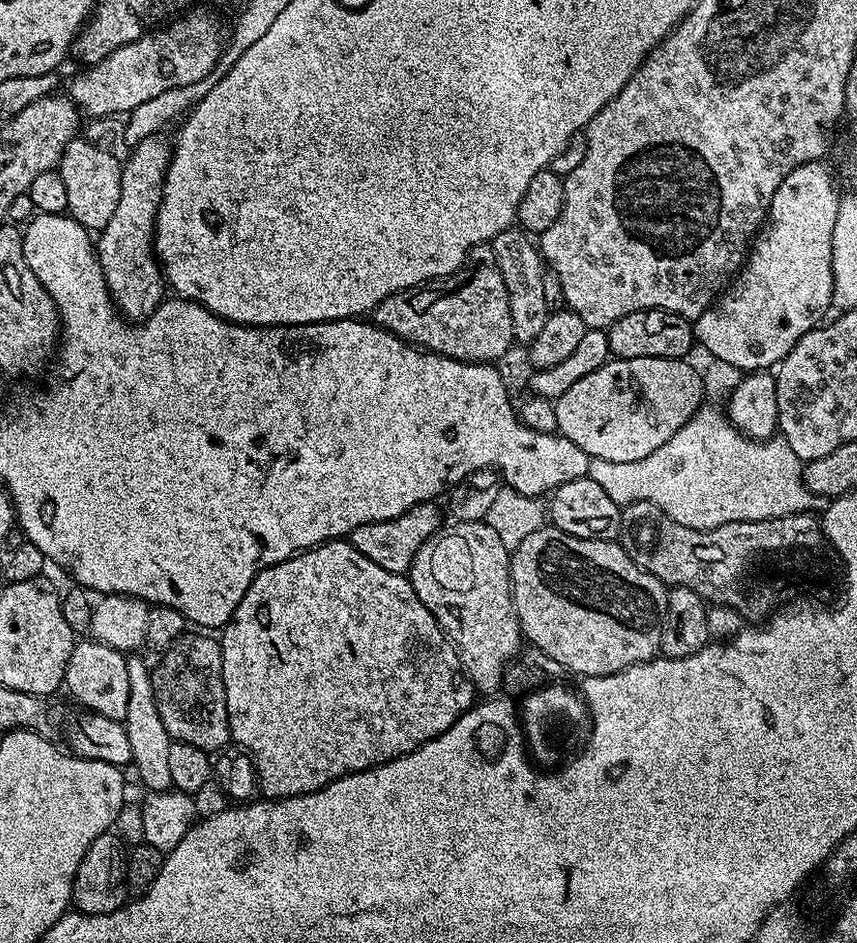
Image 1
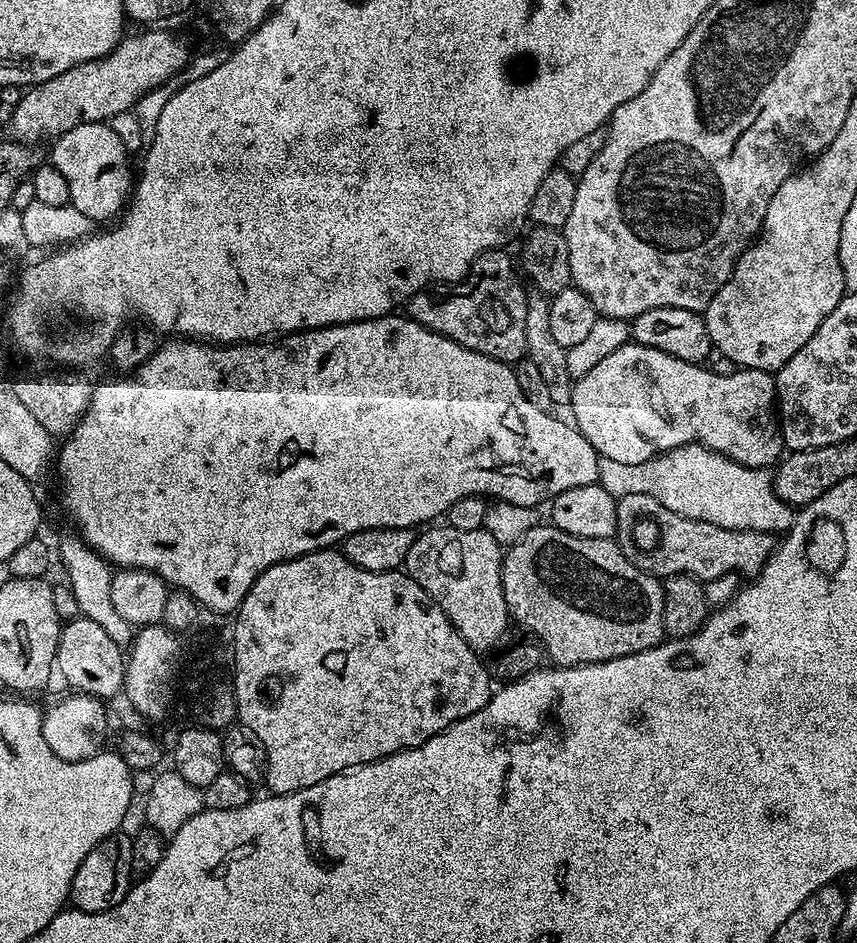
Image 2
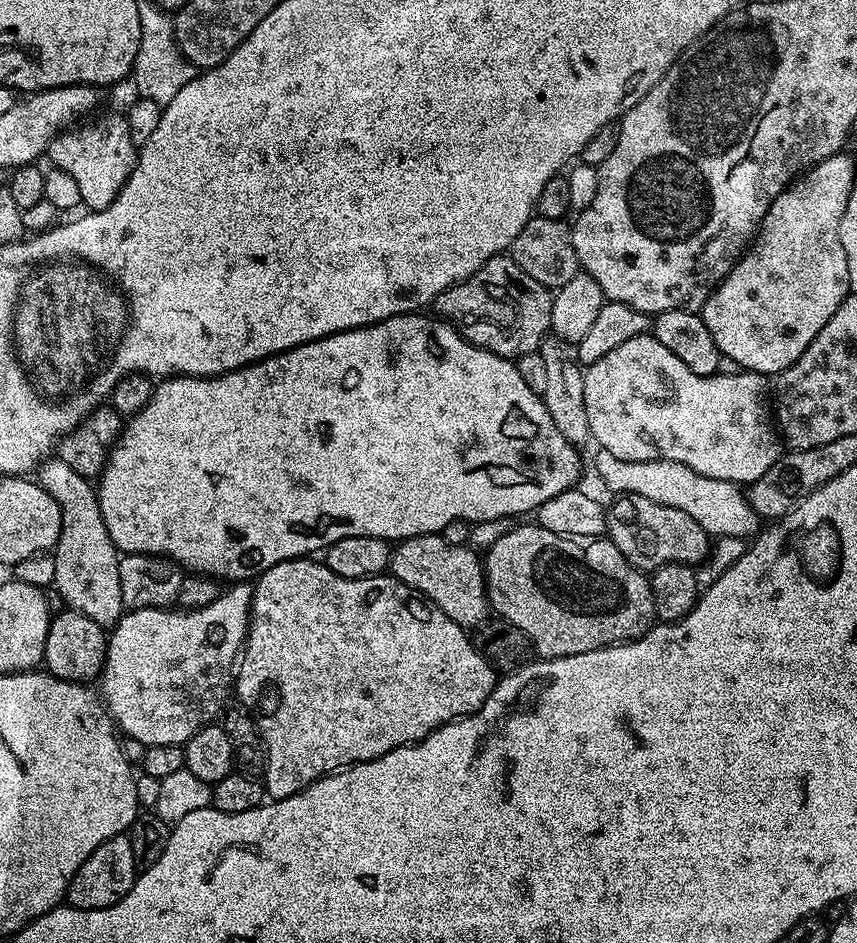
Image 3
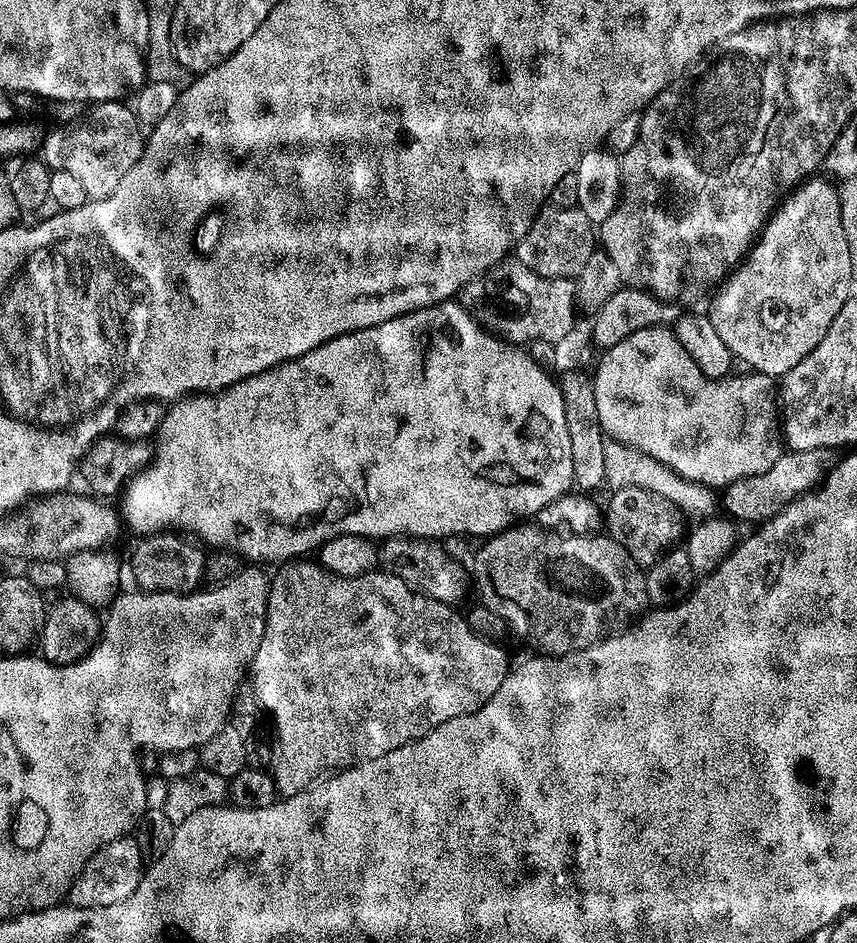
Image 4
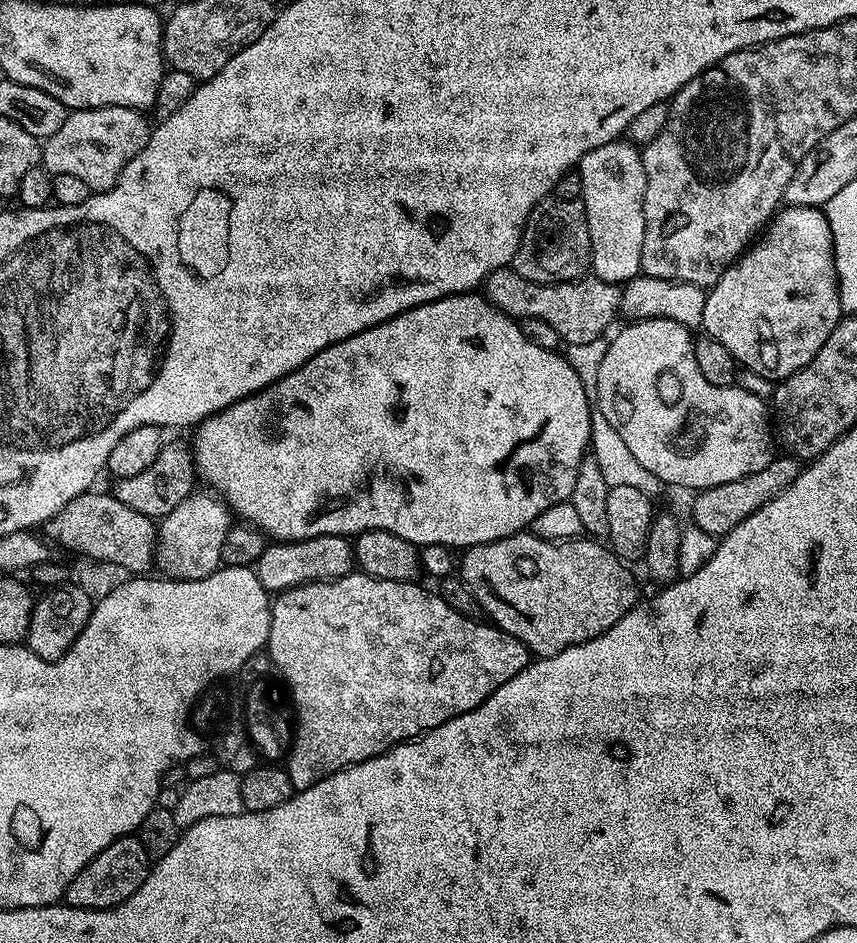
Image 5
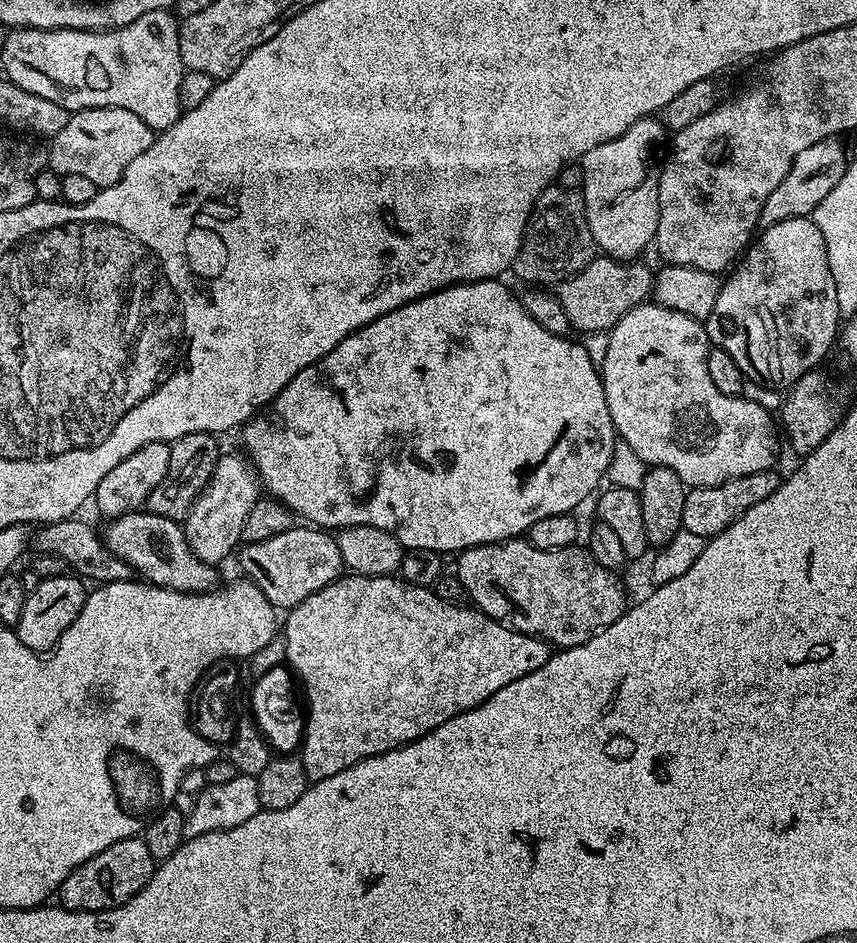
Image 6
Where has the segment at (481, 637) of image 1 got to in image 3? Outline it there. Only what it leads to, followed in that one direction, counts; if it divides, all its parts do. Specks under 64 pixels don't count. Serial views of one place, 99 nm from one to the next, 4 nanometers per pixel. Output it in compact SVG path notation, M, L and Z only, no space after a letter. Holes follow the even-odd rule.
M440 534L401 540L391 549L390 572L415 592L427 596L465 630L475 629L489 619L484 566L481 557L471 547L446 542Z

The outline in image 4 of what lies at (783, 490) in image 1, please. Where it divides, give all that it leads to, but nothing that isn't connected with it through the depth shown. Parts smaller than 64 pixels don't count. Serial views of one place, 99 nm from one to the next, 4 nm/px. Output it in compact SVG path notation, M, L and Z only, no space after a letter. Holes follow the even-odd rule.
M608 438L604 441L606 450L606 484L609 489L617 488L637 488L638 490L650 490L650 494L662 494L681 513L688 512L692 518L707 518L717 511L718 496L713 489L705 484L690 482L677 476L674 472L669 472L663 464L652 460L646 454L639 452L637 448L626 446L622 442Z

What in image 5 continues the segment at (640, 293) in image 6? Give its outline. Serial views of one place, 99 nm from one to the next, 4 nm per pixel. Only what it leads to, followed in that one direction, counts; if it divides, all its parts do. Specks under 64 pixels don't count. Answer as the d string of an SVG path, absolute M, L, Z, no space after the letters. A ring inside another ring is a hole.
M511 267L491 272L482 285L482 292L495 308L502 310L517 321L541 320L554 326L554 330L558 330L561 341L565 345L594 343L611 326L612 319L617 319L620 309L620 288L605 280L581 278L570 280L566 284L535 284L513 272Z

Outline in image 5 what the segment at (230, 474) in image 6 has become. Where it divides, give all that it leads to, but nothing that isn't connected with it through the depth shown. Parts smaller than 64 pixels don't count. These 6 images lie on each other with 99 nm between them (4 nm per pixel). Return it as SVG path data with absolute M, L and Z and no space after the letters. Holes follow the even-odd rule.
M194 490L170 514L159 521L156 529L155 567L161 568L165 577L174 580L197 580L214 574L222 564L222 542L234 520L223 500L211 491Z

